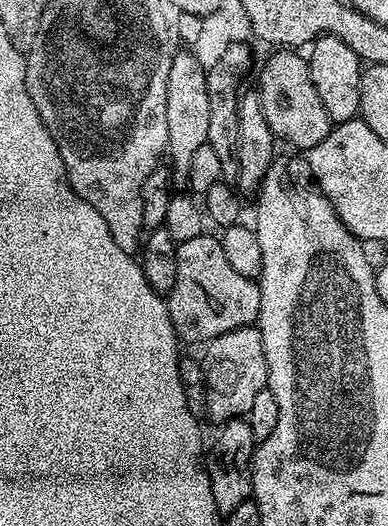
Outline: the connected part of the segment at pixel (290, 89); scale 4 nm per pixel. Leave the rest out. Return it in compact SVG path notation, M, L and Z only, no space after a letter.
M277 48L272 51L273 55L265 62L261 70L261 87L259 93L263 112L271 132L278 139L290 142L298 146L298 151L308 152L319 144L335 123L327 116L327 108L323 108L323 100L319 100L319 92L315 92L315 84L311 84L311 72L309 63L304 57L301 58L296 49Z

